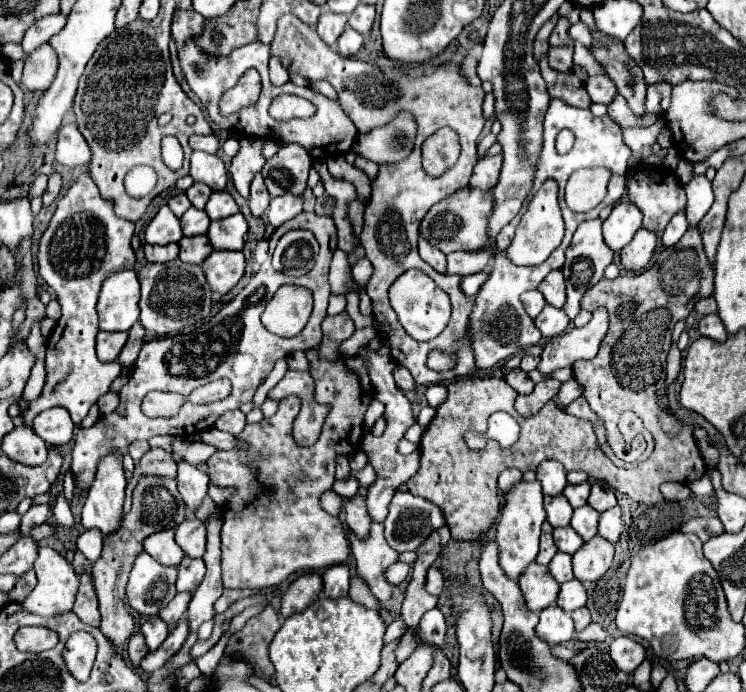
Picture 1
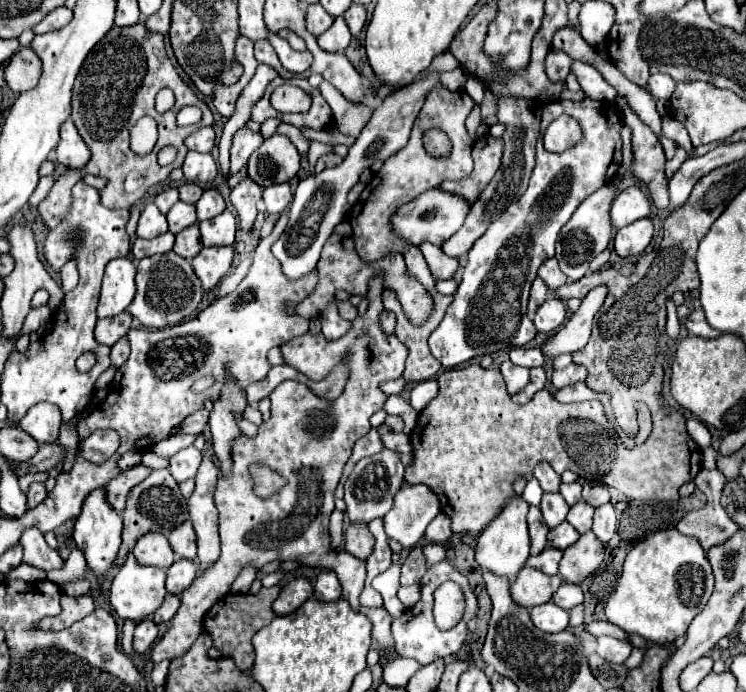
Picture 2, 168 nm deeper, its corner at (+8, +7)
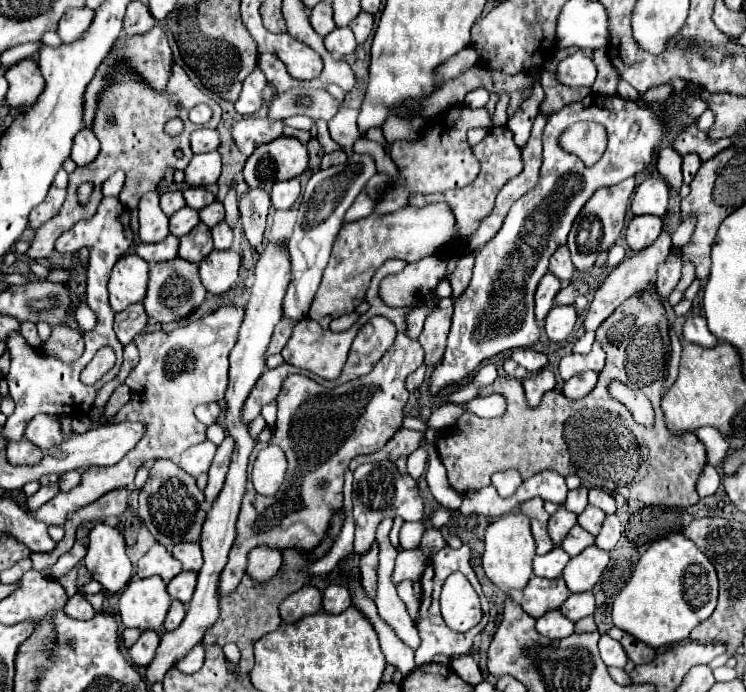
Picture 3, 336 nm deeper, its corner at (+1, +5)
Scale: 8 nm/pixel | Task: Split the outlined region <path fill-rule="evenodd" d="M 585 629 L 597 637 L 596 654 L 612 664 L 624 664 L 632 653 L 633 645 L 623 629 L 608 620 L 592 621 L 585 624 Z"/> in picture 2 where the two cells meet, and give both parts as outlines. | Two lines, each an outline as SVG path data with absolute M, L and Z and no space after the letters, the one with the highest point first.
M608 620L589 622L589 624L585 624L585 629L588 633L591 633L591 635L594 635L597 638L601 636L610 636L628 640L627 632L617 627L617 625L608 622Z
M610 636L597 638L596 654L612 664L624 664L632 653L633 645L630 640Z

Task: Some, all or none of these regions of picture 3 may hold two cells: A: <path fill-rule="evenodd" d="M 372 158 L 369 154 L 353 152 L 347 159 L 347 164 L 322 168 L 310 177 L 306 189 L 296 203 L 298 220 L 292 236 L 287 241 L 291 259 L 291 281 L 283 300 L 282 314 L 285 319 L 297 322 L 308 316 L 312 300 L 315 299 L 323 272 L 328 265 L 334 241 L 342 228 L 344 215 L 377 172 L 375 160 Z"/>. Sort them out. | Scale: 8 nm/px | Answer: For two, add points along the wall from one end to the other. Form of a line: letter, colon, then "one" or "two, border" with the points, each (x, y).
A: one

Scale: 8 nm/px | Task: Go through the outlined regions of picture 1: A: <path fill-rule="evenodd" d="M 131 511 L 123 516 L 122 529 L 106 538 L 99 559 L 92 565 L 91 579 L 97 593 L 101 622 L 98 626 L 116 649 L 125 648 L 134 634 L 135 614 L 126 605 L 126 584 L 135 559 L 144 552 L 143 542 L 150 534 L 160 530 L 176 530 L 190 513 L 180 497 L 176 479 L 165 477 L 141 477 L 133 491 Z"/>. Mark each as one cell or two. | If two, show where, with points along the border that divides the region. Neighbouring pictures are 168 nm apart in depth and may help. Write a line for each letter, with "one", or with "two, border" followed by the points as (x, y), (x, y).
A: one

